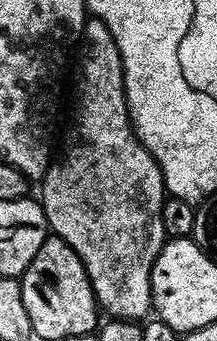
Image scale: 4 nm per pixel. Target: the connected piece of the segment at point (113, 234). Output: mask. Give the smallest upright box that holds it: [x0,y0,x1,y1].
[41,19,168,323]

